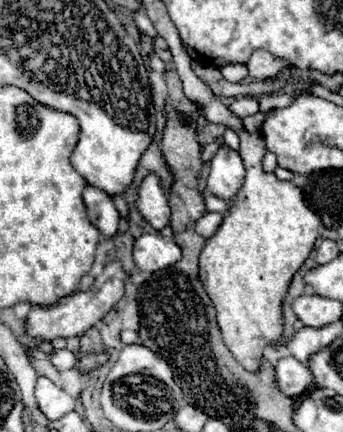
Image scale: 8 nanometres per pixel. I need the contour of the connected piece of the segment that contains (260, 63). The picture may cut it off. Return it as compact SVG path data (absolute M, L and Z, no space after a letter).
M254 50L252 56L250 56L250 60L248 60L248 64L246 64L248 74L250 74L254 80L272 78L272 76L276 76L276 74L278 74L282 68L286 68L286 66L288 66L288 64L286 64L282 58L270 54L268 50Z

